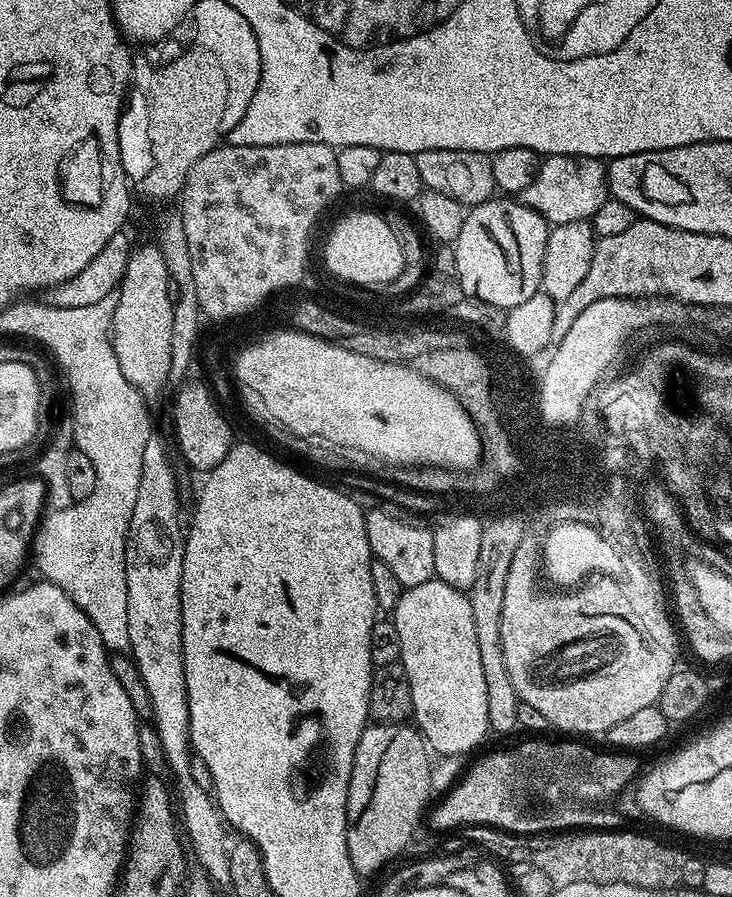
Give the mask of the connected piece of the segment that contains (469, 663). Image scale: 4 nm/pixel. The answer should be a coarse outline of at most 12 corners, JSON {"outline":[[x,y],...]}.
{"outline":[[433,578],[390,619],[415,727],[467,757],[490,732],[474,610]]}

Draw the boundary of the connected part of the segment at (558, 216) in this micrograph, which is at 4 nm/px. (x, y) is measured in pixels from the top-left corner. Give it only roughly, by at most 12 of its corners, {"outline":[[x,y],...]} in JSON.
{"outline":[[548,154],[522,203],[549,225],[610,199],[598,156]]}

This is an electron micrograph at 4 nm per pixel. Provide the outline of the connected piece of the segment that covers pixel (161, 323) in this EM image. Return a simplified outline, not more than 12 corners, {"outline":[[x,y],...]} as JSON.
{"outline":[[155,242],[131,249],[110,339],[146,398],[170,384],[174,285]]}

